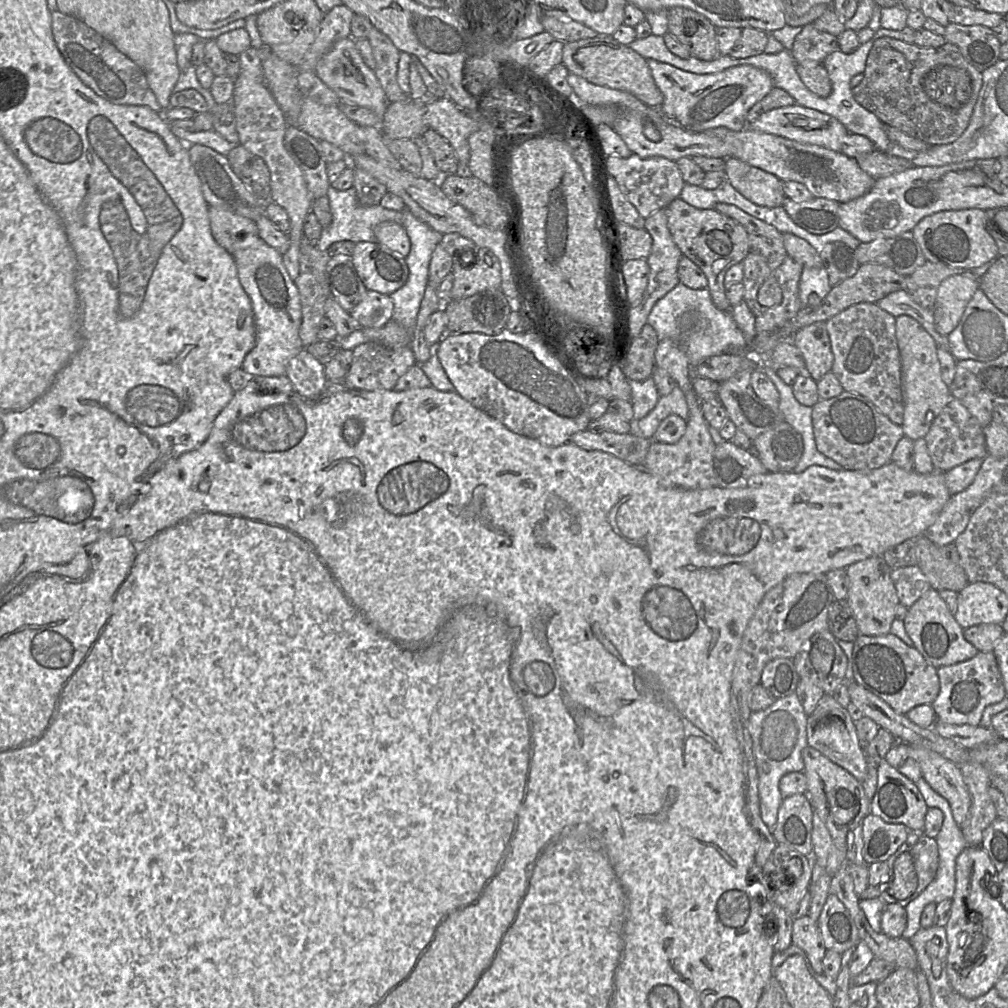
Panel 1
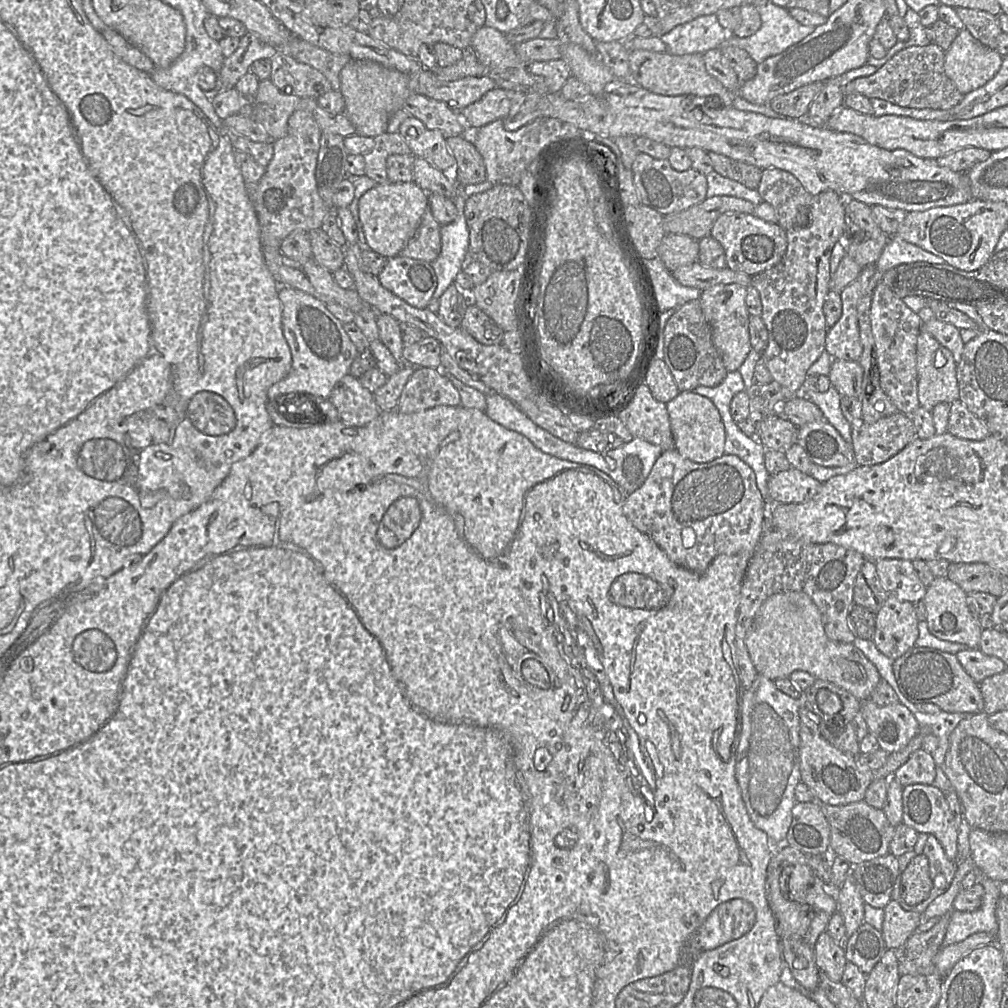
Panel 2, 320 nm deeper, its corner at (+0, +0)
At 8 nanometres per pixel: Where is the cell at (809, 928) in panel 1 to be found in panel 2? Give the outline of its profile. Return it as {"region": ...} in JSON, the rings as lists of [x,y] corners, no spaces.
{"region":[[[822,932],[813,947],[815,963],[832,981],[841,982],[847,959],[842,943],[836,943],[830,935]]]}

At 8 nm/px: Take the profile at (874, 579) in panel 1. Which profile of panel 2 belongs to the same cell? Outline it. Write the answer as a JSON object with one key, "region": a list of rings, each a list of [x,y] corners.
{"region":[[[889,594],[884,605],[876,612],[876,626],[873,642],[884,655],[895,660],[915,646],[919,635],[918,619],[913,603],[900,601],[895,595]]]}

